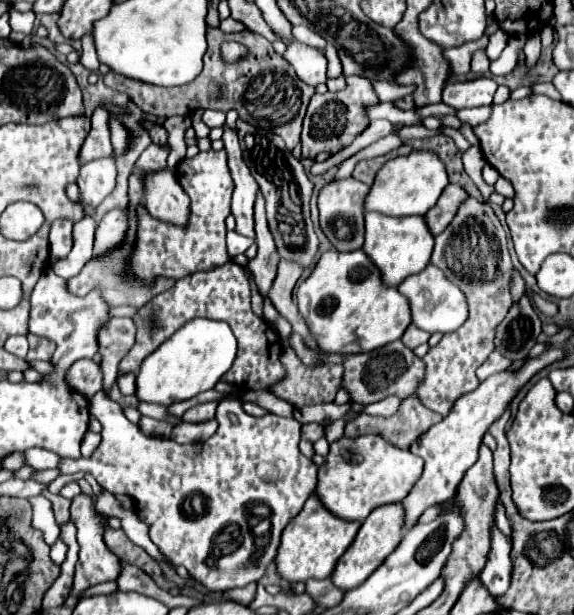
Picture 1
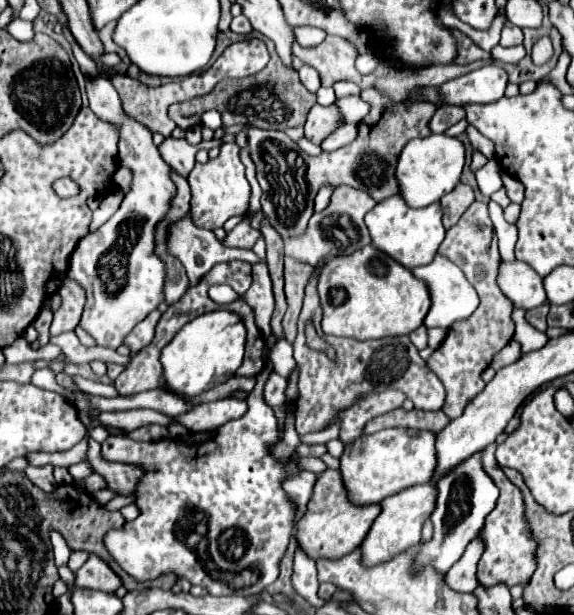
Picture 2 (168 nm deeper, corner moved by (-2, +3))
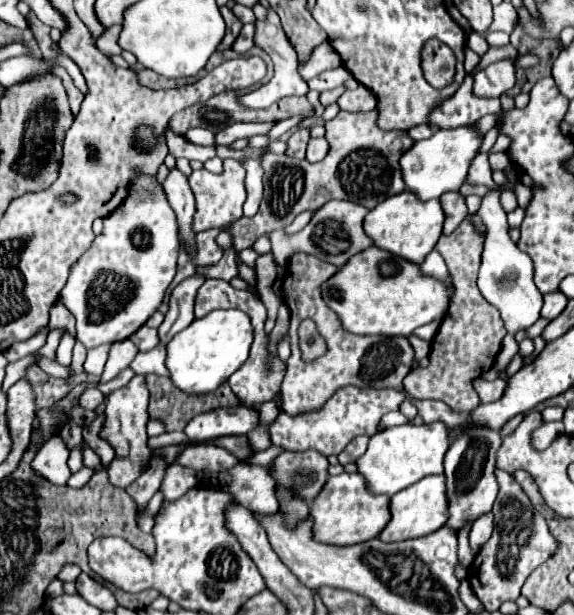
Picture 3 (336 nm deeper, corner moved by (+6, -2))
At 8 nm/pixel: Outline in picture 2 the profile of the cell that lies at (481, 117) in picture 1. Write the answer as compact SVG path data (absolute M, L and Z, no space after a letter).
M443 106L443 108L437 108L437 112L429 120L429 130L439 134L439 132L447 130L449 126L457 124L463 118L465 118L465 110L461 106Z

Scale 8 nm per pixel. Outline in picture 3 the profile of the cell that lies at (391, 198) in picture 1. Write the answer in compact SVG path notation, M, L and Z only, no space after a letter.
M473 127L437 129L433 137L425 141L417 141L399 159L401 175L403 175L407 189L415 193L419 201L439 199L447 191L459 191L459 187L465 183L469 163L477 155L479 145L481 145L481 135L477 135Z

